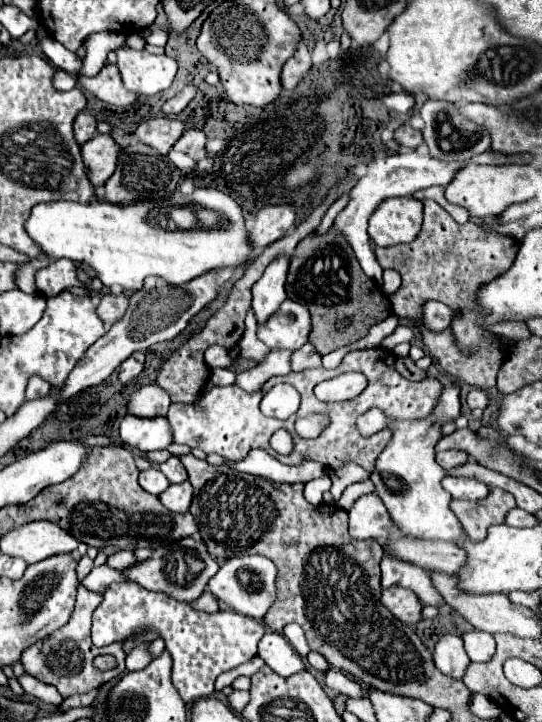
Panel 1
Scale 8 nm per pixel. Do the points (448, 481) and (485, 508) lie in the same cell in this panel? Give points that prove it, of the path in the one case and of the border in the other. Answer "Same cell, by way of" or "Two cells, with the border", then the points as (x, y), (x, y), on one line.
Two cells, with the border (451, 498), (459, 500), (480, 501), (480, 499), (485, 499), (490, 494), (491, 488)

